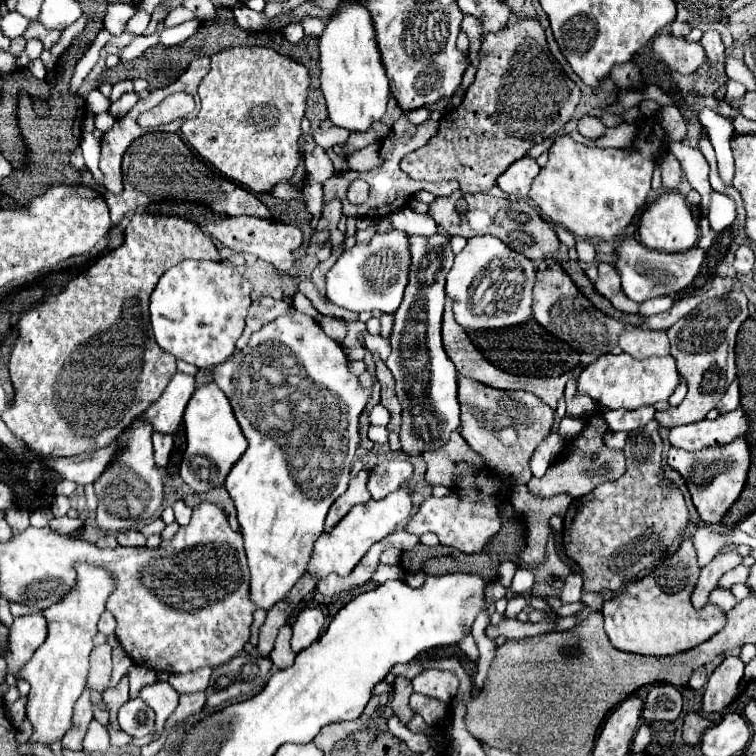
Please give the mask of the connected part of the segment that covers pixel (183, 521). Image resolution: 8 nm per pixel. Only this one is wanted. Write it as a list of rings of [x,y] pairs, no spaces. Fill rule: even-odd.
[[[177,501],[177,503],[173,505],[173,511],[175,511],[175,521],[177,521],[181,527],[185,527],[185,525],[189,523],[189,519],[191,519],[191,509],[189,509],[183,501]]]

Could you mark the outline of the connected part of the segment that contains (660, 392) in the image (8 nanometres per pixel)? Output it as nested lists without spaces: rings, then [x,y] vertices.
[[[619,353],[619,355],[601,355],[599,359],[595,359],[591,365],[587,365],[579,379],[577,379],[577,393],[579,395],[589,395],[597,405],[607,407],[607,409],[639,409],[643,405],[653,405],[657,401],[667,401],[669,395],[675,391],[679,383],[679,373],[675,367],[675,359],[671,355],[667,357],[647,357],[647,359],[633,359],[627,353]]]

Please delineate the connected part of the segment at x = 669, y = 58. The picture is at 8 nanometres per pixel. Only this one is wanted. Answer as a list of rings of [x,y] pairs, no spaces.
[[[659,33],[653,39],[653,51],[669,65],[669,69],[681,75],[691,75],[705,63],[701,43],[689,43],[683,37],[673,37],[671,33]]]

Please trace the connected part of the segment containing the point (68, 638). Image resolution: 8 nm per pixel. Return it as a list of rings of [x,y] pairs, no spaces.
[[[87,563],[75,565],[75,569],[77,583],[71,587],[71,593],[43,611],[43,617],[47,619],[45,643],[33,653],[29,663],[19,673],[19,677],[31,683],[31,691],[27,695],[27,719],[31,721],[35,733],[29,741],[41,741],[43,745],[61,739],[73,725],[73,705],[87,683],[89,653],[95,647],[93,637],[97,635],[97,623],[105,611],[109,595],[115,591],[115,577],[111,571]]]

